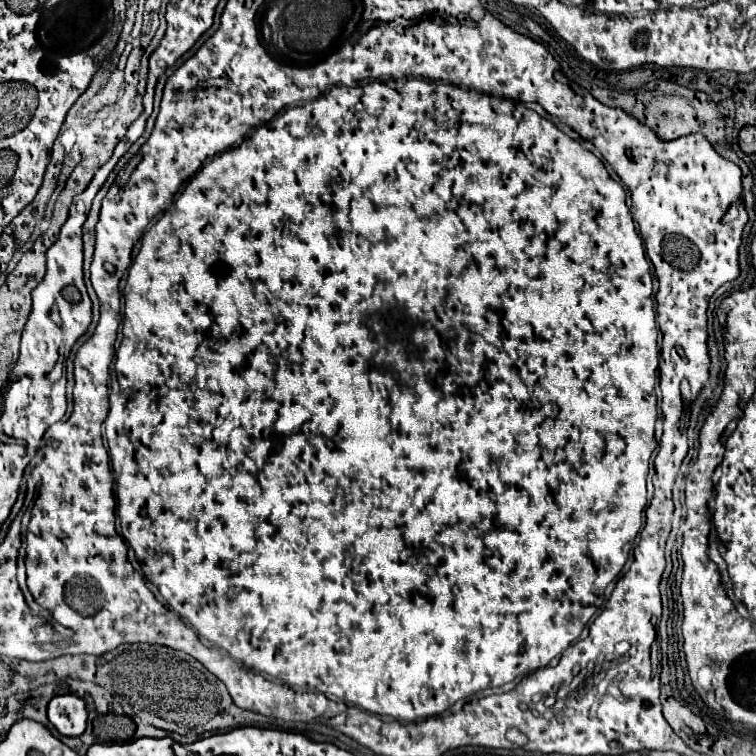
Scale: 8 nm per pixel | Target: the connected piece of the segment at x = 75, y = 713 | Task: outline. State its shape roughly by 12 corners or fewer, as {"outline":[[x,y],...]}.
{"outline":[[73,693],[53,697],[49,721],[61,735],[87,727],[85,701]]}

